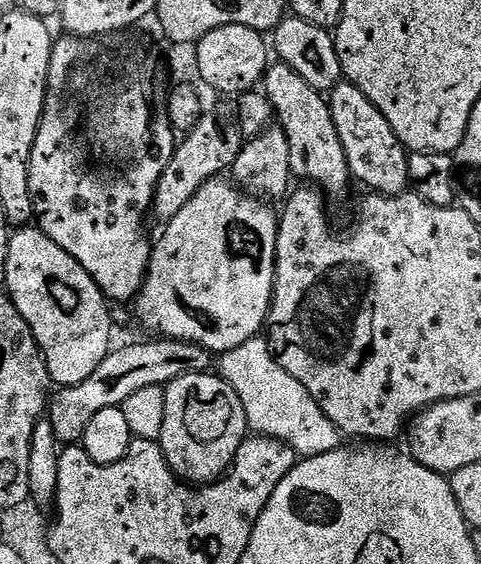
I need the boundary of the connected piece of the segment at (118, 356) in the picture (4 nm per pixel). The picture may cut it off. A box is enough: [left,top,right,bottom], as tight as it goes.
[46,339,213,443]

